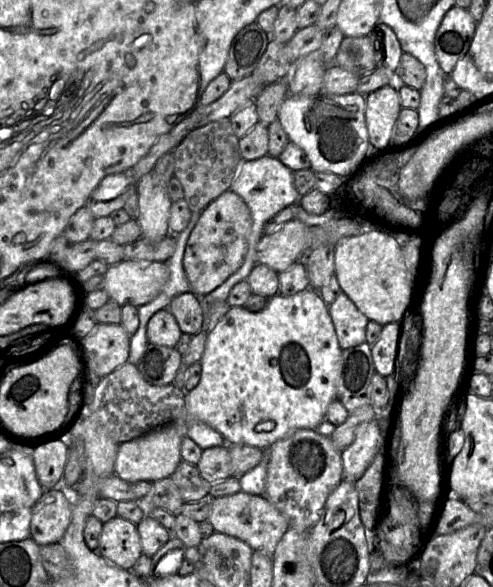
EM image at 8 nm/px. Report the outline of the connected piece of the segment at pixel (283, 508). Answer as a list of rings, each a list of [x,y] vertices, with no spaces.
[[[316,429],[294,431],[266,450],[269,462],[265,497],[285,515],[290,528],[308,531],[320,519],[328,496],[343,479],[342,451]]]

